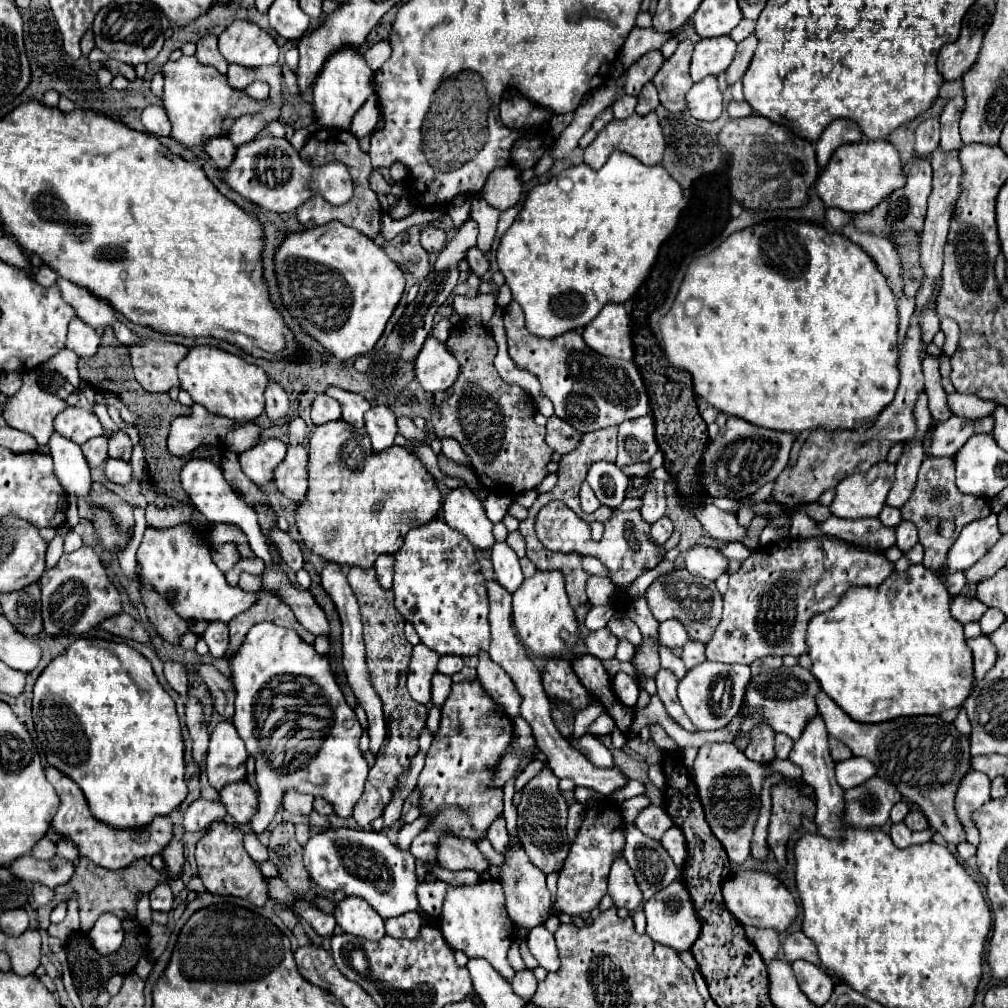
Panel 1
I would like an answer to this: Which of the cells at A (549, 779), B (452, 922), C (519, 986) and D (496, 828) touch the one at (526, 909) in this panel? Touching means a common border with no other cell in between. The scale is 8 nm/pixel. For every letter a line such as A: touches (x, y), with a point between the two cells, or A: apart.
A: touches (530, 859)
B: touches (504, 907)
C: apart
D: touches (506, 847)

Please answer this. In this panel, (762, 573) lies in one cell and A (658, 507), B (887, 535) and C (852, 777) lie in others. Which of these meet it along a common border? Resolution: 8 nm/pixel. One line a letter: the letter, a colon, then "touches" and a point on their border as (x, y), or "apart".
A: apart
B: touches (837, 537)
C: apart

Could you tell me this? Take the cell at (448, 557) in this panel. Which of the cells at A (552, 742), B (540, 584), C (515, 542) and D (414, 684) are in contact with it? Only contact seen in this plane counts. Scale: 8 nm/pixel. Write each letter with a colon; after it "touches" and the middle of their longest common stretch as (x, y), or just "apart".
A: touches (487, 615)
B: apart
C: apart
D: touches (430, 649)

